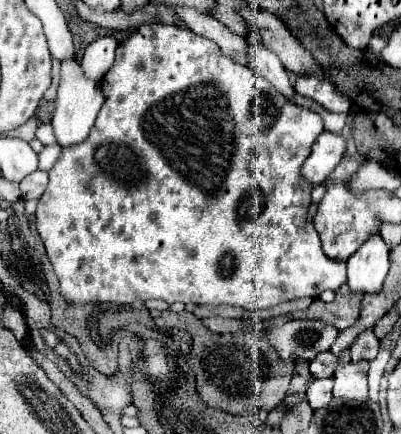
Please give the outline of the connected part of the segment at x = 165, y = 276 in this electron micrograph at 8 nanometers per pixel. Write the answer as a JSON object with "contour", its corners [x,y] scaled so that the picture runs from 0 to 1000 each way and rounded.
{"contour":[[[357,55],[287,115],[287,147],[252,184],[262,240],[212,327],[157,341],[137,382],[122,392],[122,429],[97,456],[92,535],[112,562],[117,590],[152,654],[152,677],[167,696],[282,696],[327,700],[362,691],[411,691],[456,700],[571,700],[621,714],[661,714],[731,687],[791,687],[796,673],[845,668],[860,650],[860,604],[820,599],[800,576],[800,553],[766,507],[781,424],[751,406],[751,382],[776,355],[776,336],[805,304],[805,276],[781,253],[741,244],[731,230],[696,217],[656,175],[626,157],[556,129],[536,97],[486,83],[461,60],[431,55]]]}

